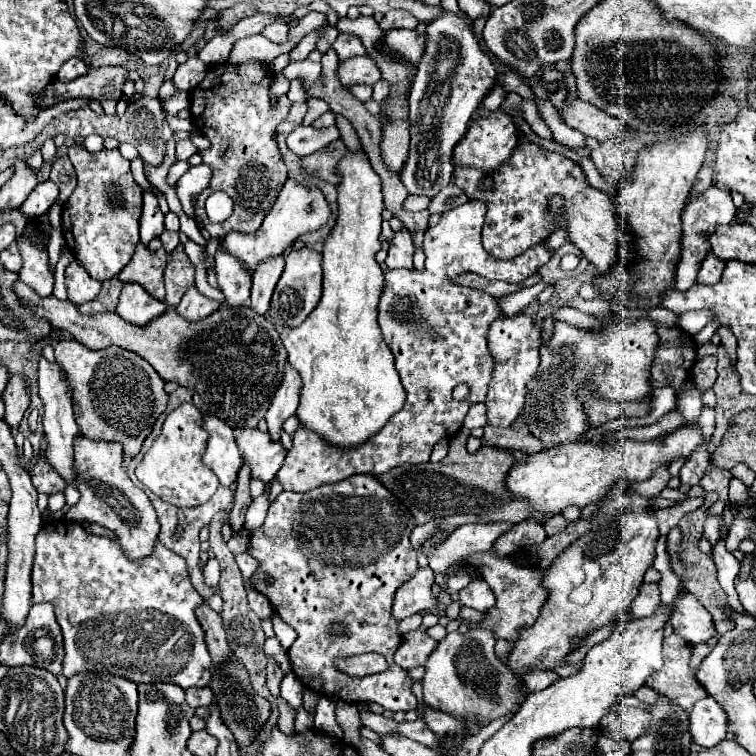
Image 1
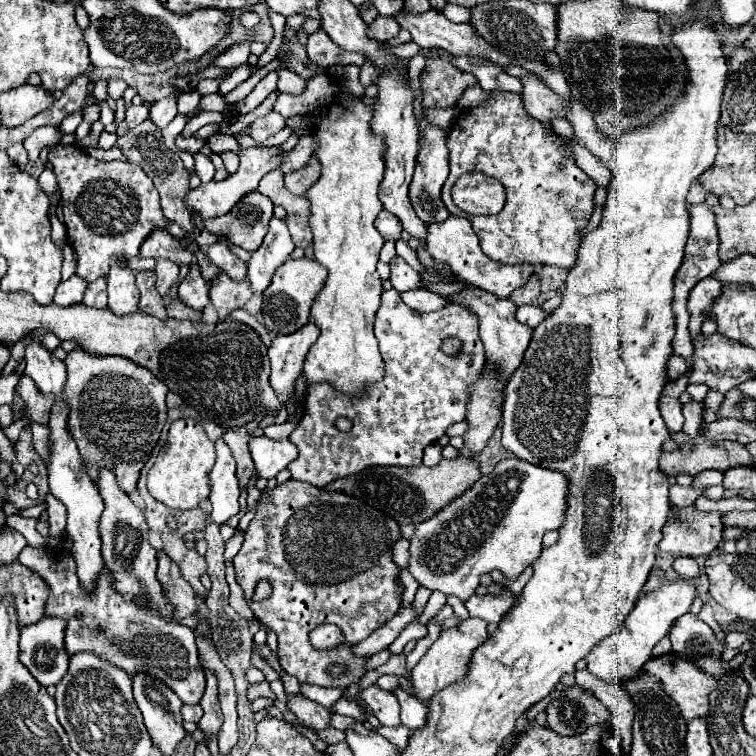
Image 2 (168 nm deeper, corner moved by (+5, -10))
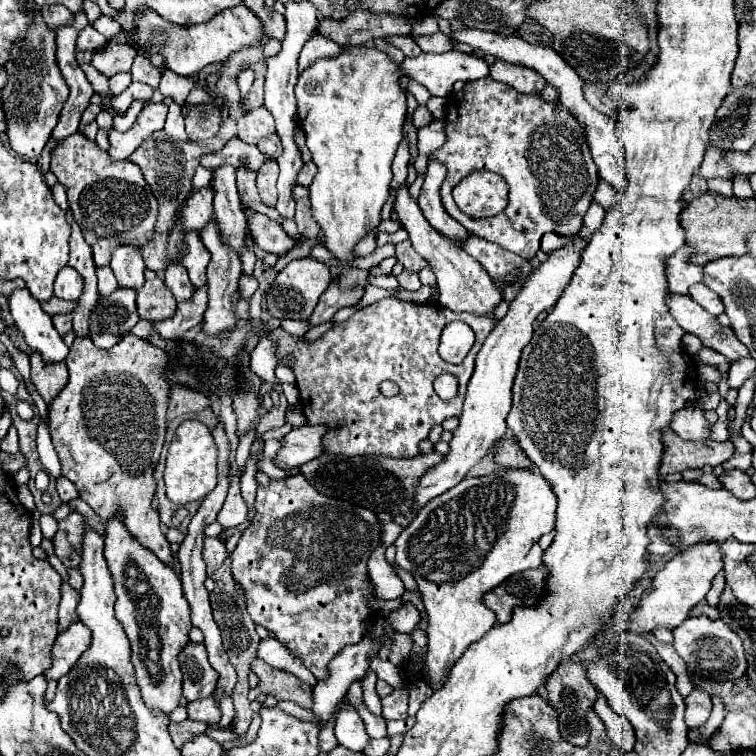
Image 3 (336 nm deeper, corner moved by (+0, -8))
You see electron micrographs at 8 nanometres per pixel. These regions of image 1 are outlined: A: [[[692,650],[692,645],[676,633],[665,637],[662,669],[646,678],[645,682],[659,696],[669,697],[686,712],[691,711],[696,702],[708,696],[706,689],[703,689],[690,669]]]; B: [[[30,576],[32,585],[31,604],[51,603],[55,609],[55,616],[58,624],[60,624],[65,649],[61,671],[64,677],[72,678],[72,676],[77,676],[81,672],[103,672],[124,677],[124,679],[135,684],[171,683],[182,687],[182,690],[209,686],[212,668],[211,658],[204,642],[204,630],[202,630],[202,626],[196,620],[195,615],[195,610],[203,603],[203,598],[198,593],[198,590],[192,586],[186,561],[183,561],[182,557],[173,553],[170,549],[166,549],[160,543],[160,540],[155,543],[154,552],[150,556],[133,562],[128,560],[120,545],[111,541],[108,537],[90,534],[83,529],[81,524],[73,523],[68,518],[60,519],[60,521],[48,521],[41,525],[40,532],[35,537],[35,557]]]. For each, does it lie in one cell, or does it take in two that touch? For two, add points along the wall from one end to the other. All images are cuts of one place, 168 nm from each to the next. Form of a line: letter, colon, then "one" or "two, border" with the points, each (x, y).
A: one
B: one

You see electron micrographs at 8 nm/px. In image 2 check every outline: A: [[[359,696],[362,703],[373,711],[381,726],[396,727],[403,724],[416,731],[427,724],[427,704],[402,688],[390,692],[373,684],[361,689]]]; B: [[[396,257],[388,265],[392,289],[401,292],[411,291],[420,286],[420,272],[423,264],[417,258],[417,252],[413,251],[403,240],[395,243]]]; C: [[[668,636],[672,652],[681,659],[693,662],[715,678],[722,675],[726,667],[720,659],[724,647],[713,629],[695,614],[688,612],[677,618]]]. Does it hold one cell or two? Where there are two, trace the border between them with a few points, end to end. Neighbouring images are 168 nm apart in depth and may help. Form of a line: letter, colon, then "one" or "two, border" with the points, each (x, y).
A: two, border (394, 692), (399, 705), (399, 718), (402, 723)
B: two, border (397, 255), (399, 254), (419, 273)
C: one

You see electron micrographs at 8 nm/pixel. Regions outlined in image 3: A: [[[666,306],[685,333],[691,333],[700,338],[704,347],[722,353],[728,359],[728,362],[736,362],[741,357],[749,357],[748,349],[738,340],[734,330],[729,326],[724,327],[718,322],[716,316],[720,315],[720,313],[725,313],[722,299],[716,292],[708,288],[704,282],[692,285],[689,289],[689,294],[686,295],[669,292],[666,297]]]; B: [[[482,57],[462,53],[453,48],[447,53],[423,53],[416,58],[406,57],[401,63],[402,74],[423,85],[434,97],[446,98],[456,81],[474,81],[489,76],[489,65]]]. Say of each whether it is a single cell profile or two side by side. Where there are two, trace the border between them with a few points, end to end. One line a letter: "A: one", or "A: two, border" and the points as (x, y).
A: two, border (689, 293), (689, 296), (695, 302), (715, 316)
B: one

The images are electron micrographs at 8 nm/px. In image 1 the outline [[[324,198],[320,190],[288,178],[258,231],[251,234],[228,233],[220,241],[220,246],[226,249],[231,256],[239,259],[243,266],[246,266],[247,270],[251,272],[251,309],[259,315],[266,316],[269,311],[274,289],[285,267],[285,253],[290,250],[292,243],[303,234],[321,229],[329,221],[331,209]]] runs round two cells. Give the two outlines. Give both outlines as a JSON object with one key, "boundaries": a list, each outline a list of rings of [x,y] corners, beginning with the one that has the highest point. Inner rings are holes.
{"boundaries":[[[[288,178],[278,194],[274,206],[266,214],[260,229],[251,234],[228,233],[220,241],[220,246],[226,249],[226,252],[229,252],[231,256],[239,259],[249,272],[253,272],[262,261],[269,257],[285,254],[301,235],[317,231],[327,224],[331,209],[324,198],[320,190],[307,187],[305,183],[298,183],[296,180]]],[[[285,254],[269,257],[251,272],[251,309],[266,316],[274,289],[285,267]]]]}

